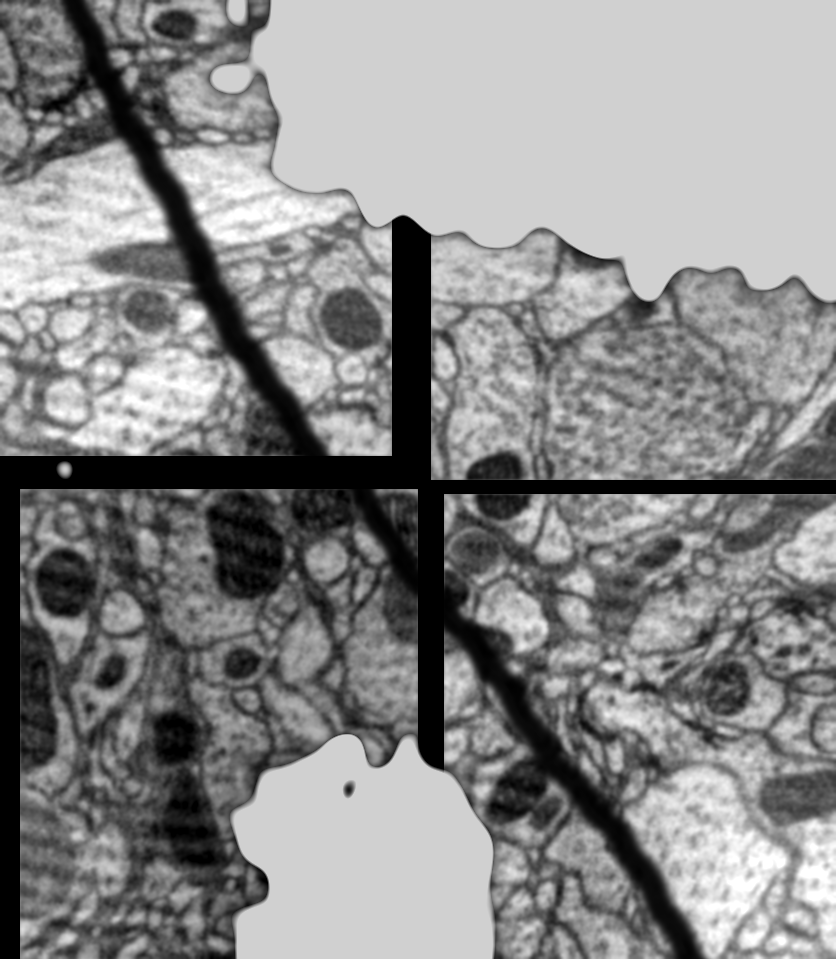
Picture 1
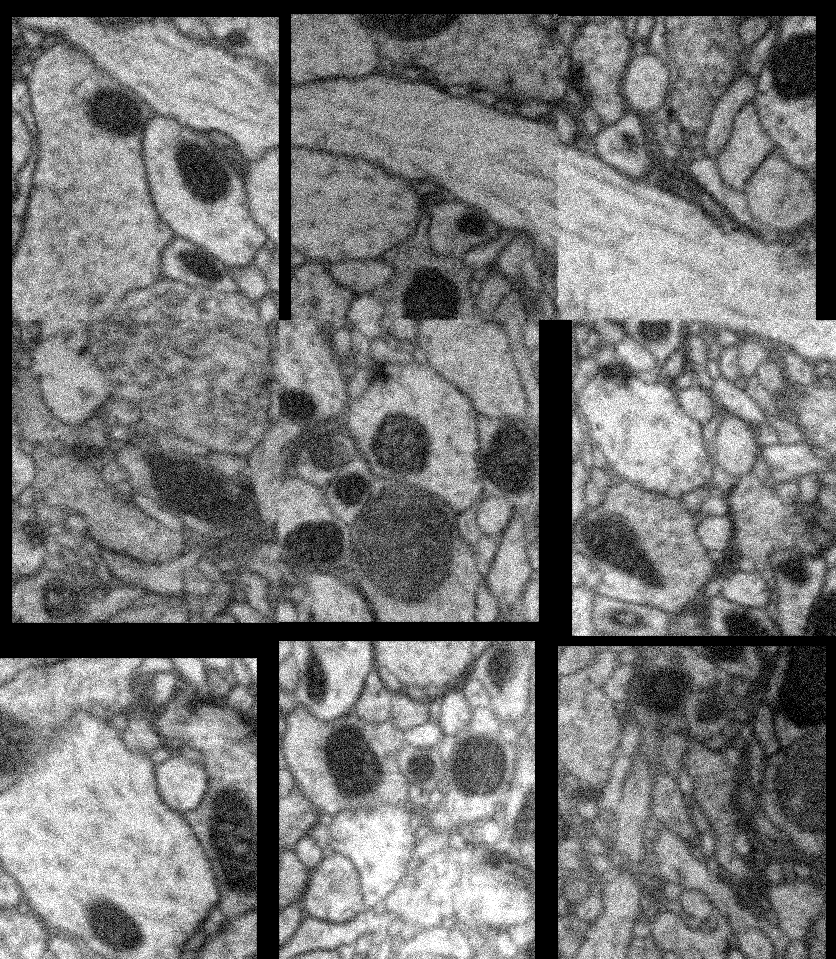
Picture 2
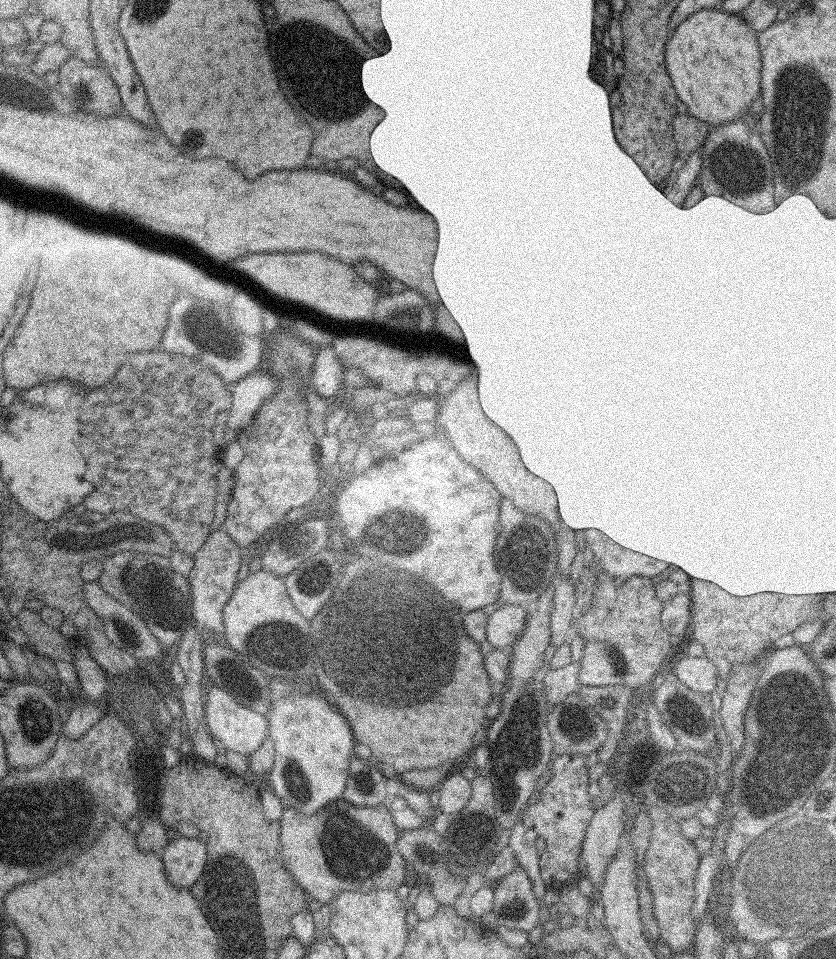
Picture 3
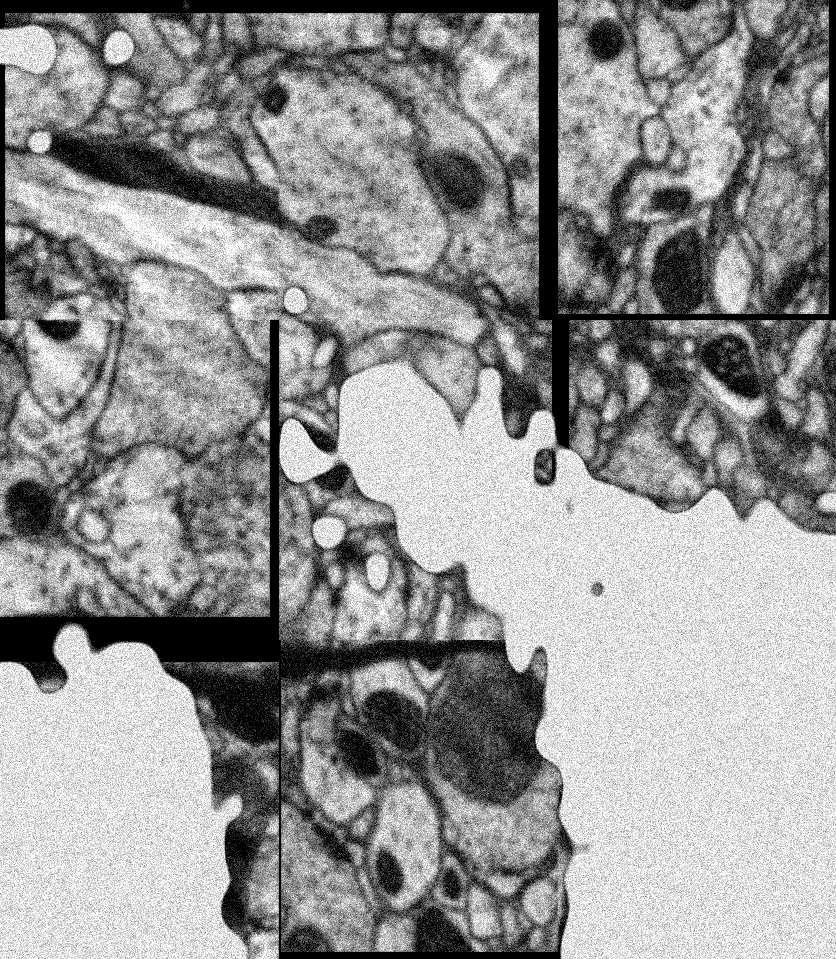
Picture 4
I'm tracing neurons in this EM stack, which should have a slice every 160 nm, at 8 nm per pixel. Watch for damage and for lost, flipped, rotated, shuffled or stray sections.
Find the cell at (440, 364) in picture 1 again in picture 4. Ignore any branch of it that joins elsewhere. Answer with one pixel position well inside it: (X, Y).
(360, 509)

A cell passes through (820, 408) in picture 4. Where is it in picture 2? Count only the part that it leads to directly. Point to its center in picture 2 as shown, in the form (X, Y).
(717, 134)

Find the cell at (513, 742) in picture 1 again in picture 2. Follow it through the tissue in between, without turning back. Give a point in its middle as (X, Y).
(375, 702)

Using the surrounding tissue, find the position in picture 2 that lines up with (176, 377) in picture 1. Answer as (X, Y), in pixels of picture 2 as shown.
(630, 412)

